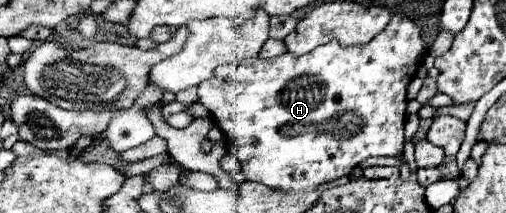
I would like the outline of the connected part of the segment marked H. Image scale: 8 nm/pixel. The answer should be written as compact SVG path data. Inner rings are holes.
M394 16L382 32L378 32L368 44L362 44L362 46L342 48L336 40L330 40L328 44L318 46L310 54L304 54L304 56L284 54L284 56L266 58L266 60L260 60L260 58L242 60L242 64L238 64L238 66L218 66L214 70L214 76L204 80L198 86L198 100L200 100L200 104L204 104L210 110L210 114L214 118L214 124L220 130L224 130L224 134L228 136L228 140L230 140L228 150L238 158L238 162L242 166L242 172L244 172L248 182L264 184L264 186L268 186L276 192L282 192L286 196L292 196L292 194L300 196L300 194L306 194L306 192L316 192L322 184L330 184L330 182L336 182L336 180L348 176L352 172L352 168L356 168L368 156L396 156L396 158L402 156L404 120L406 120L406 104L408 104L406 86L416 76L416 70L418 70L418 66L420 66L420 62L426 54L424 50L426 50L426 46L422 42L418 26L406 16Z

